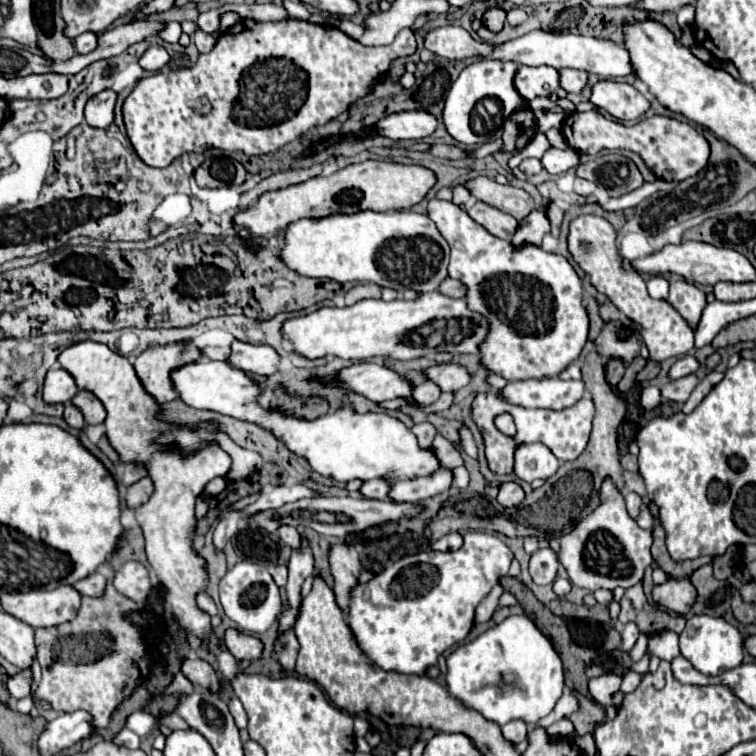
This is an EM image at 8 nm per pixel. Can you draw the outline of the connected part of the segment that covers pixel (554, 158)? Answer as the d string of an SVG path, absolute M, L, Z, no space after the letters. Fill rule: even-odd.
M551 147L541 157L541 163L551 175L559 175L559 173L565 173L565 171L577 167L579 165L579 155L577 155L577 151L571 151L571 149L555 149L555 147Z

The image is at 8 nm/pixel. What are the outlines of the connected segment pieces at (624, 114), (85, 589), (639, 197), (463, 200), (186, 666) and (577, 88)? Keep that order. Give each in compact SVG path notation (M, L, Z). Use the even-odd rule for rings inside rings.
M597 81L589 101L621 121L639 119L649 109L649 101L635 87L617 81Z
M93 573L81 581L77 581L73 587L81 593L81 595L89 595L89 597L99 597L105 591L105 583L107 579L101 573Z
M655 179L655 183L643 183L643 187L627 193L627 195L609 199L607 203L601 203L601 207L605 211L623 211L623 209L629 209L629 207L639 205L643 199L647 199L649 195L653 195L659 189L665 189L667 191L667 189L673 189L673 187L675 187L675 183L667 183L667 181L661 181L661 179Z
M463 185L453 187L453 203L455 205L469 205L471 203L471 195Z
M185 659L183 661L183 673L193 685L209 689L211 693L221 691L221 679L217 677L215 669L201 659Z
M563 69L563 71L559 71L559 83L567 93L581 93L581 89L587 83L587 71Z

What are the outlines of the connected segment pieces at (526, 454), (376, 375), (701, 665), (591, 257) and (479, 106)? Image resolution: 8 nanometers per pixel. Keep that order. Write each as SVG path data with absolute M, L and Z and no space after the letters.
M541 443L521 445L515 451L515 475L521 481L549 479L559 467L559 459Z
M357 363L339 373L341 387L361 393L371 401L389 401L397 397L411 397L413 383L399 375L397 371L375 365L375 363Z
M695 615L687 621L683 633L679 635L679 645L683 657L687 657L695 669L699 669L705 675L719 675L727 669L735 669L743 663L745 647L743 647L743 635L725 619L721 617L709 617L709 615Z
M581 215L571 221L569 225L569 237L567 237L567 249L573 255L573 261L589 275L591 285L613 301L613 305L627 315L631 321L641 325L643 341L649 349L651 359L665 361L671 357L683 357L693 351L693 333L695 329L671 307L667 301L655 301L649 297L645 281L635 271L623 269L623 255L617 249L617 231L615 227L597 215Z
M481 59L461 71L459 79L451 85L447 93L443 109L443 123L447 127L447 133L455 141L463 145L483 145L499 129L503 129L505 119L509 119L515 107L525 103L525 99L513 87L515 71L517 71L515 63L499 59Z

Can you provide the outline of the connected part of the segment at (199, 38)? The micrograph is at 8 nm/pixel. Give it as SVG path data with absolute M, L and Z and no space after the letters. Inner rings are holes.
M200 29L194 33L194 42L200 54L208 53L214 47L216 39Z

